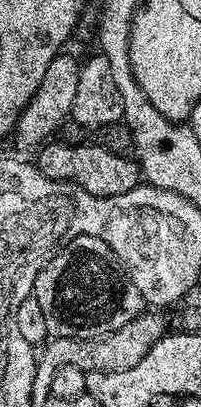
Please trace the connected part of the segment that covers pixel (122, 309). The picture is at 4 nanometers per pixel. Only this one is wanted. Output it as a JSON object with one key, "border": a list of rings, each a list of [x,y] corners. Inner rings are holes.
{"border":[[[81,234],[59,250],[58,255],[36,276],[32,297],[44,311],[48,335],[56,338],[97,338],[99,334],[111,334],[116,328],[124,328],[136,315],[143,313],[144,303],[136,284],[126,274],[122,262],[108,248],[102,238]]]}

